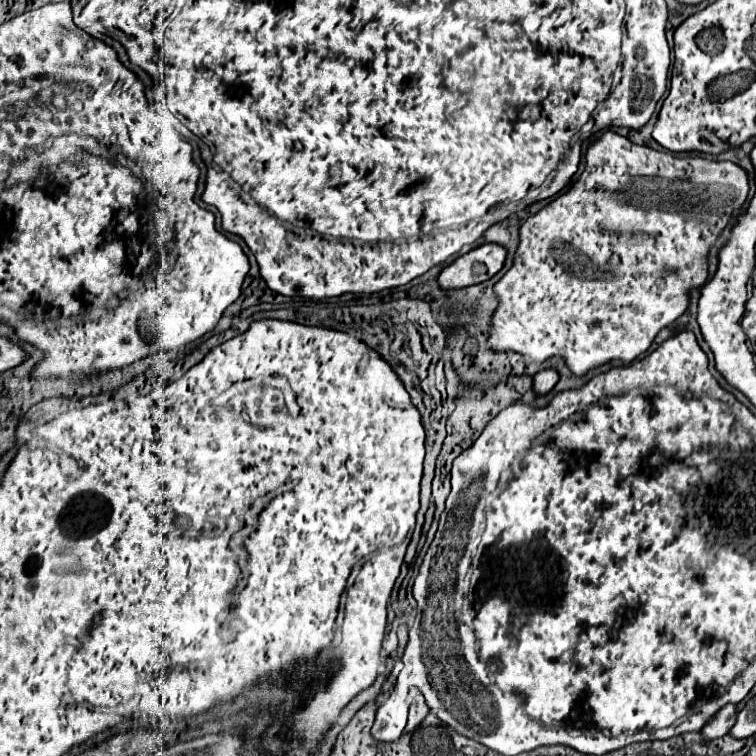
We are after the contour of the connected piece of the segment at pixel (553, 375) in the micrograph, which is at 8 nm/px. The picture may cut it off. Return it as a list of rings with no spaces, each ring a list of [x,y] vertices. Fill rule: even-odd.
[[[542,369],[534,375],[534,389],[538,393],[548,393],[556,383],[558,383],[560,375],[556,369]]]

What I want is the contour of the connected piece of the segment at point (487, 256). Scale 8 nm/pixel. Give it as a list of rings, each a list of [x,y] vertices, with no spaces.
[[[486,243],[444,267],[438,277],[438,283],[442,289],[458,289],[484,283],[502,269],[504,261],[506,249],[496,243]]]

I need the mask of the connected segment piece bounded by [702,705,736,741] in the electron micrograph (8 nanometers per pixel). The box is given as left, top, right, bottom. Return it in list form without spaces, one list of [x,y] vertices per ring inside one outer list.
[[[726,705],[718,715],[716,715],[716,721],[712,723],[712,725],[706,725],[704,729],[702,729],[702,733],[704,733],[704,737],[706,739],[718,739],[718,737],[724,737],[730,729],[732,729],[732,725],[736,723],[736,705]]]

